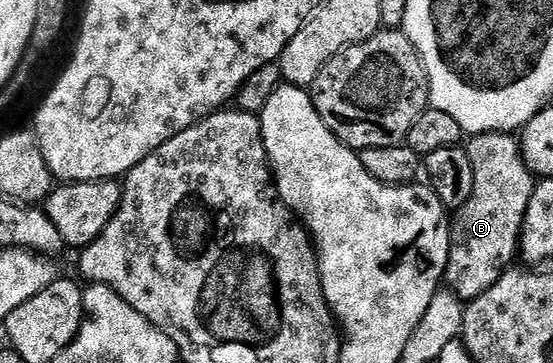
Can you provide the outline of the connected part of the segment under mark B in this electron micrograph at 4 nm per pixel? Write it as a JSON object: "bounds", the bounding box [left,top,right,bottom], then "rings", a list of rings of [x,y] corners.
{"bounds":[446,131,537,301],"rings":[[[491,131],[485,135],[474,135],[467,140],[466,150],[470,157],[470,166],[474,169],[474,193],[470,201],[462,205],[451,216],[452,240],[446,283],[450,290],[462,301],[471,301],[482,297],[509,270],[512,258],[517,258],[520,249],[520,234],[526,221],[526,209],[530,209],[530,197],[534,193],[537,180],[526,165],[524,154],[520,151],[520,140],[507,131]]]}

